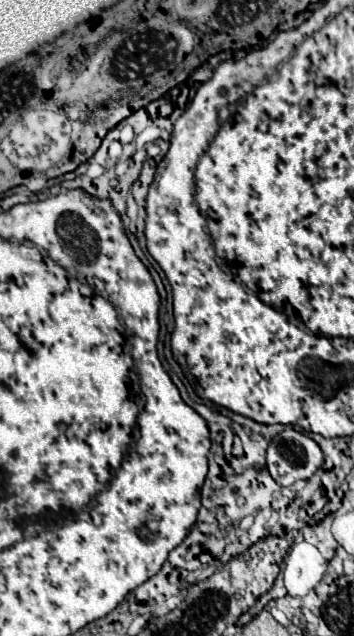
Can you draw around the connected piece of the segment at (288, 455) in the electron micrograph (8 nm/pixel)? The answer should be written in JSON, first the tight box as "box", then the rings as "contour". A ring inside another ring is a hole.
{"box":[266,428,322,486],"contour":[[[286,428],[270,440],[266,464],[270,476],[282,486],[290,486],[298,478],[310,478],[322,462],[320,446],[294,428]]]}

